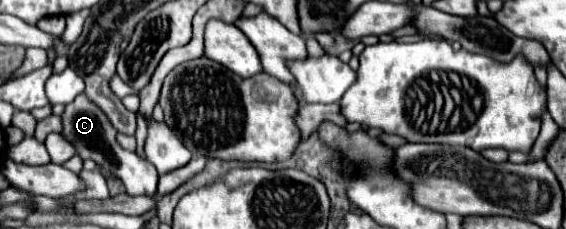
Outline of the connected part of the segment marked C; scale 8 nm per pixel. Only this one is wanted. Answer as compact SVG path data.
M79 94L73 102L69 102L61 114L61 136L75 148L75 152L83 158L83 160L93 160L97 162L101 168L109 170L111 174L115 174L127 188L129 196L153 196L157 192L157 170L153 164L149 164L145 158L139 158L135 152L125 150L119 142L117 142L117 130L115 126L109 122L109 118L103 114L103 110L89 100L85 94Z

